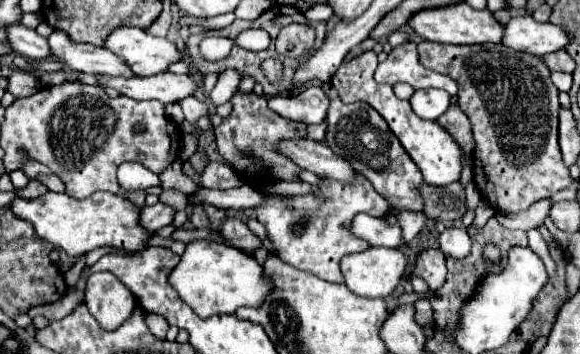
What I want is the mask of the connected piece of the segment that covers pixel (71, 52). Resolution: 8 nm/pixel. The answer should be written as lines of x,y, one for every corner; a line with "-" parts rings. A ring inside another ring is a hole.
54,30
48,38
50,52
56,60
64,62
68,68
90,74
110,74
110,76
132,76
132,70
120,62
110,50
74,42
66,32

